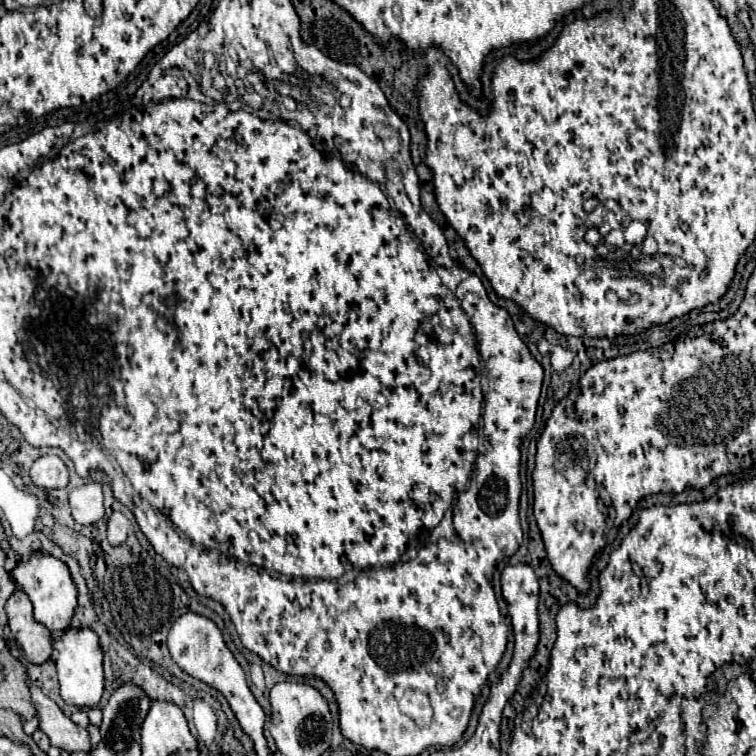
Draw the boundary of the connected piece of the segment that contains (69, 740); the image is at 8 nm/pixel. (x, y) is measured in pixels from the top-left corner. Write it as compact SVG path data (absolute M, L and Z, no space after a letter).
M29 684L31 702L37 710L39 730L45 732L51 740L51 746L57 746L67 752L89 752L89 734L85 728L77 726L67 718L59 706L47 698L37 686Z

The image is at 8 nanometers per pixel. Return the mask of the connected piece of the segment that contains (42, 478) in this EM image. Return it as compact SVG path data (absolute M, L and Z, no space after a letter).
M41 456L31 466L31 480L37 488L65 488L69 484L69 472L67 466L59 456Z

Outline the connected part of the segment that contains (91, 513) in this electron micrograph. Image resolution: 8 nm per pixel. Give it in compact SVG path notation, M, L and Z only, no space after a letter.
M87 482L85 486L75 488L69 494L69 506L71 506L73 520L77 524L89 526L89 524L101 522L101 518L105 514L101 486L97 482Z

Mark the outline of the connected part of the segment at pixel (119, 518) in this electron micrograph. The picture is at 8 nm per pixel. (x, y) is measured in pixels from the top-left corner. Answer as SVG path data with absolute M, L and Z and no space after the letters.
M113 512L107 518L107 540L111 546L119 546L125 542L129 530L129 520L121 512Z

